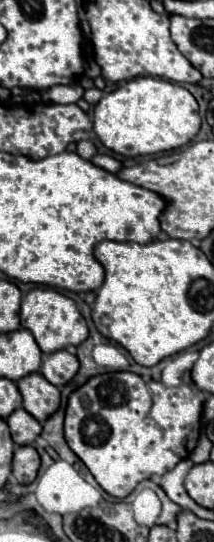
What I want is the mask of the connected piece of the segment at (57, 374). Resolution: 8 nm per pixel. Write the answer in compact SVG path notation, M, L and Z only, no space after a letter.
M57 351L57 355L45 355L43 365L41 365L41 375L51 383L51 385L65 385L69 383L79 369L79 361L75 355L69 351Z

